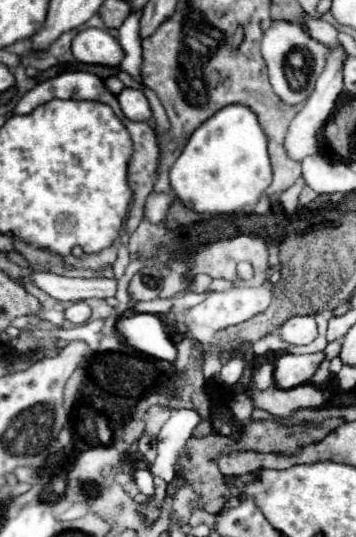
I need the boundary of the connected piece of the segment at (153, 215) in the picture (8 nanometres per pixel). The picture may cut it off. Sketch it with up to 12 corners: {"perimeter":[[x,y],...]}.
{"perimeter":[[152,193],[146,199],[146,219],[162,223],[174,203],[172,195]]}

